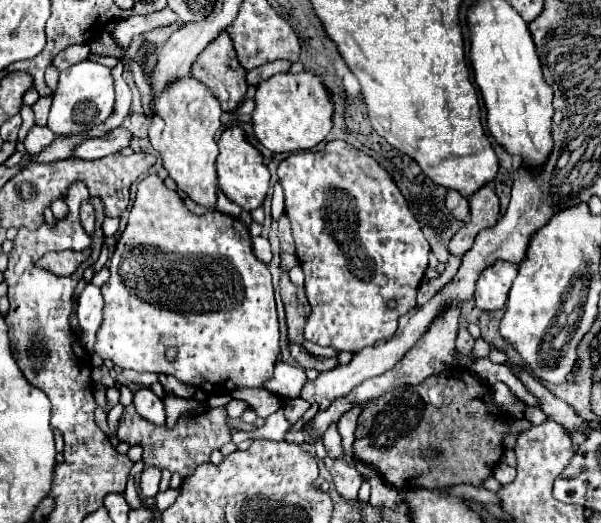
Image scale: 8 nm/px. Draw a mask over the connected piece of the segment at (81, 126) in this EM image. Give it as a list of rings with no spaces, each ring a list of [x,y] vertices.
[[[78,62],[60,74],[58,90],[54,92],[54,102],[48,116],[48,128],[56,136],[82,132],[86,128],[94,128],[104,122],[112,114],[114,106],[114,78],[112,68],[94,64],[94,62]]]

